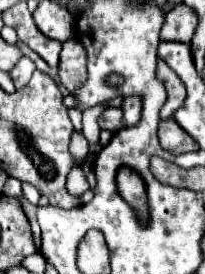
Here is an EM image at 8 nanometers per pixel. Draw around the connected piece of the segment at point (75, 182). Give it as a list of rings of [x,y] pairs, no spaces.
[[[73,167],[73,169],[69,171],[67,189],[69,189],[69,193],[71,193],[73,197],[79,197],[79,195],[83,195],[83,193],[89,189],[89,183],[87,183],[87,179],[85,179],[85,175],[83,175],[83,171],[81,171],[79,167]]]

